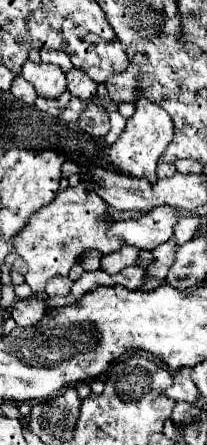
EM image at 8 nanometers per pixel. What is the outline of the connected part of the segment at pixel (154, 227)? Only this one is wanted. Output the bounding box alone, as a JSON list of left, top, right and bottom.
[108,205,178,251]

